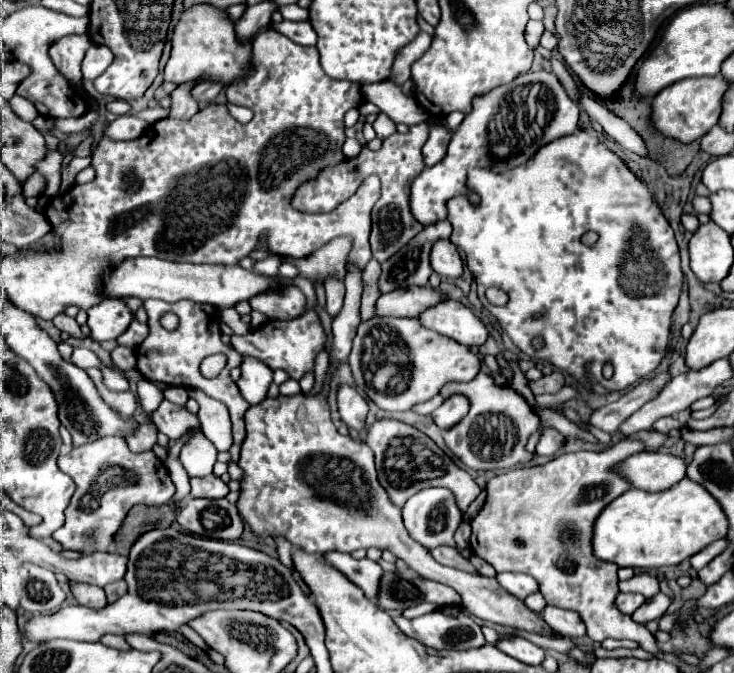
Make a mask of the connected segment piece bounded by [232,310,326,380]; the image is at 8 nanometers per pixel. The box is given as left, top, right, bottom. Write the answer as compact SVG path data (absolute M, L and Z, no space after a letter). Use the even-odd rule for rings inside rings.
M314 310L306 312L304 316L292 318L292 320L268 320L262 326L250 330L246 336L232 336L232 346L240 354L248 354L254 358L260 358L266 366L272 370L282 368L288 372L290 378L300 380L306 370L312 370L314 356L320 352L320 348L326 344L326 334L324 328L318 320L318 314Z

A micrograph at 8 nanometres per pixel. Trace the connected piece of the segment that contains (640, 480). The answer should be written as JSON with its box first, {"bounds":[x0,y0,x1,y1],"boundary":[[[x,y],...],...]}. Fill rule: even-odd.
{"bounds":[612,452,686,492],"boundary":[[[638,452],[618,462],[612,472],[638,490],[658,492],[674,486],[686,476],[686,462],[672,454]]]}

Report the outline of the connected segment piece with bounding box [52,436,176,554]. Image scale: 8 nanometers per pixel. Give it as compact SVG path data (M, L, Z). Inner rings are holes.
M114 436L72 448L58 458L58 468L76 482L76 492L66 508L66 524L52 536L62 548L78 550L82 554L106 550L132 506L162 506L170 502L176 492L166 466L152 450L134 454L122 438Z

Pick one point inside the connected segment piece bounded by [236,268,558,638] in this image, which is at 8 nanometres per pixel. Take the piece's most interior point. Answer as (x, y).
(302, 481)

